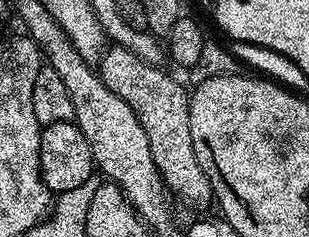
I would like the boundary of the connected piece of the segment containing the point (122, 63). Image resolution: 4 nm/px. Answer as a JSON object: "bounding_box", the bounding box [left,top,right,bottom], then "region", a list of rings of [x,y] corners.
{"bounding_box":[98,44,214,206],"region":[[[115,44],[105,49],[104,57],[98,63],[98,73],[106,88],[122,96],[122,100],[134,108],[134,116],[138,116],[142,128],[146,128],[146,140],[150,140],[154,164],[168,186],[169,195],[177,199],[180,197],[188,206],[204,206],[208,201],[213,201],[214,195],[206,172],[202,172],[198,164],[198,156],[194,156],[194,140],[190,140],[190,94],[166,71],[146,64],[146,60],[140,60],[134,52],[128,52],[126,48]]]}

